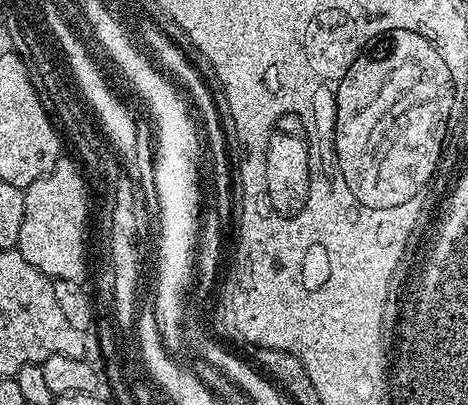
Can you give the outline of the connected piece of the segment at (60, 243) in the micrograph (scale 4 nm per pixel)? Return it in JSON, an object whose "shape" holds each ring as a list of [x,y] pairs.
{"shape":[[[61,157],[55,162],[55,168],[45,177],[33,181],[33,185],[26,187],[23,193],[25,201],[25,217],[21,217],[21,237],[18,251],[33,269],[45,273],[48,279],[64,279],[79,283],[82,275],[87,271],[87,195],[89,184],[81,170],[80,164],[74,158]]]}

